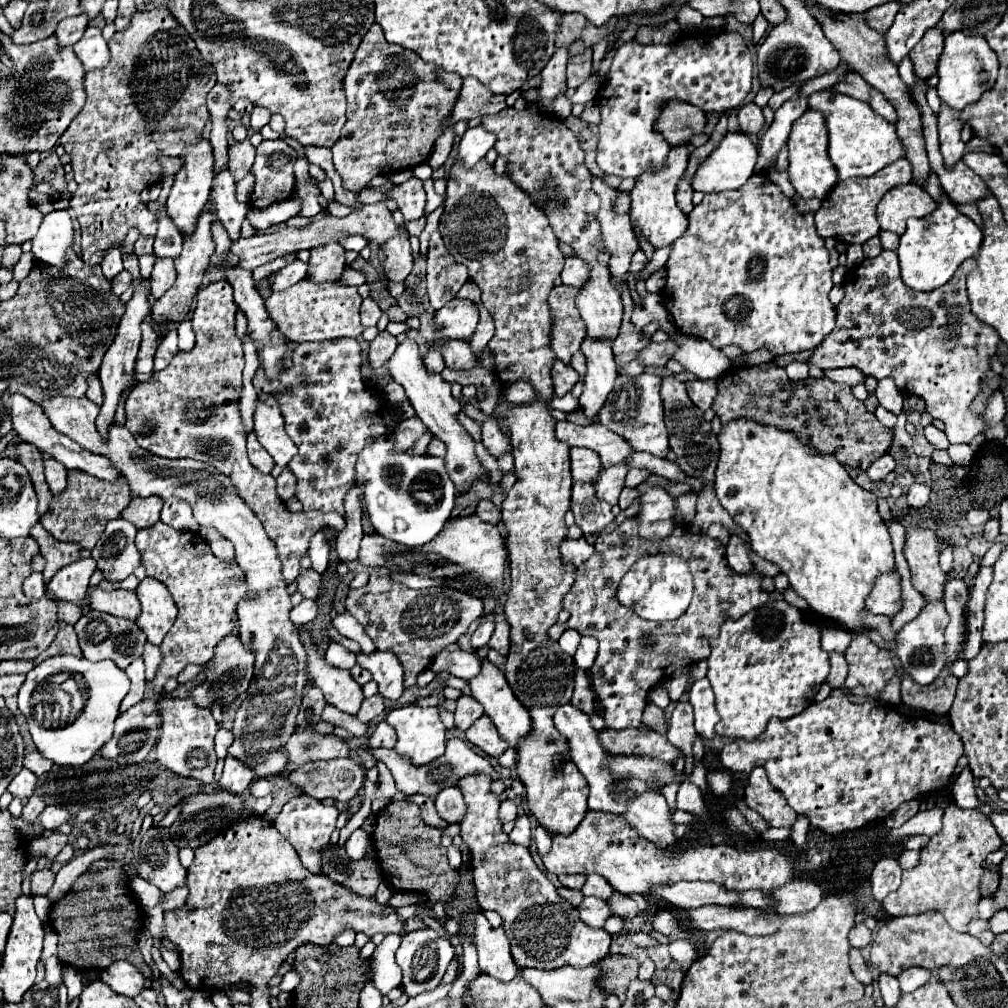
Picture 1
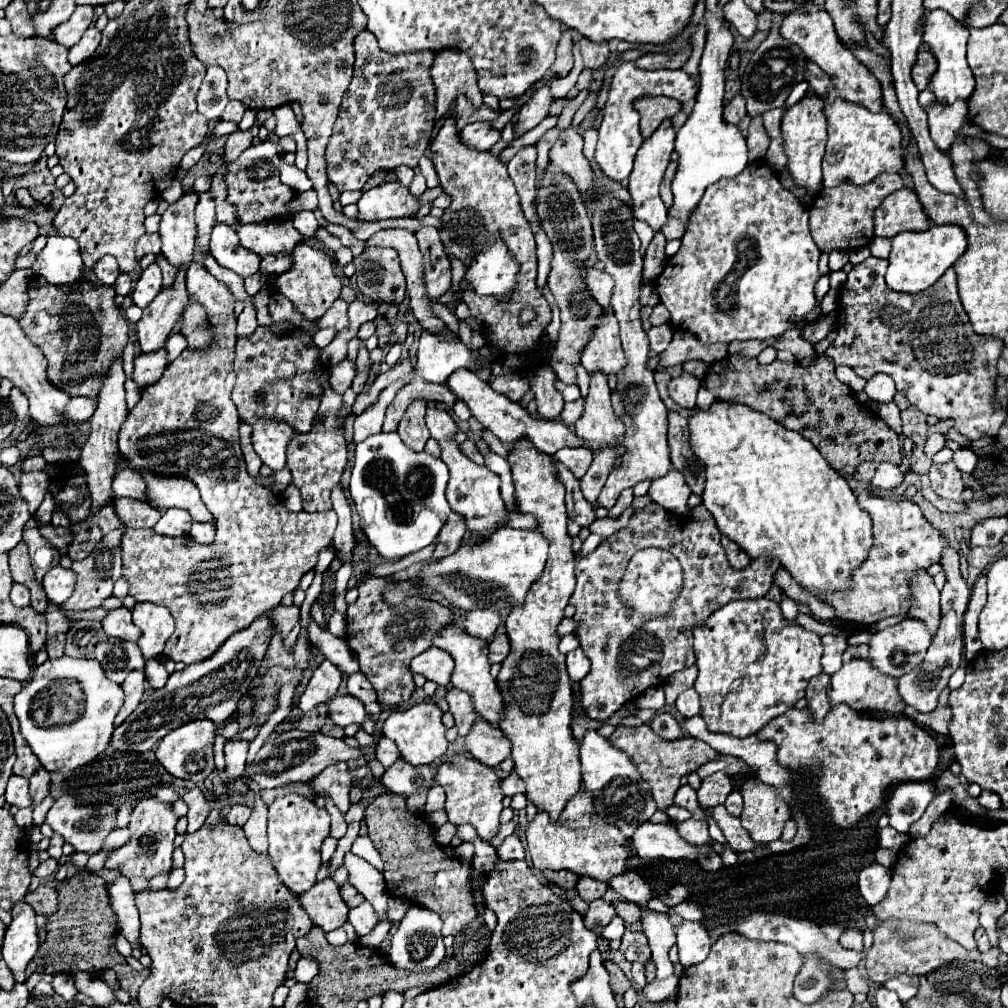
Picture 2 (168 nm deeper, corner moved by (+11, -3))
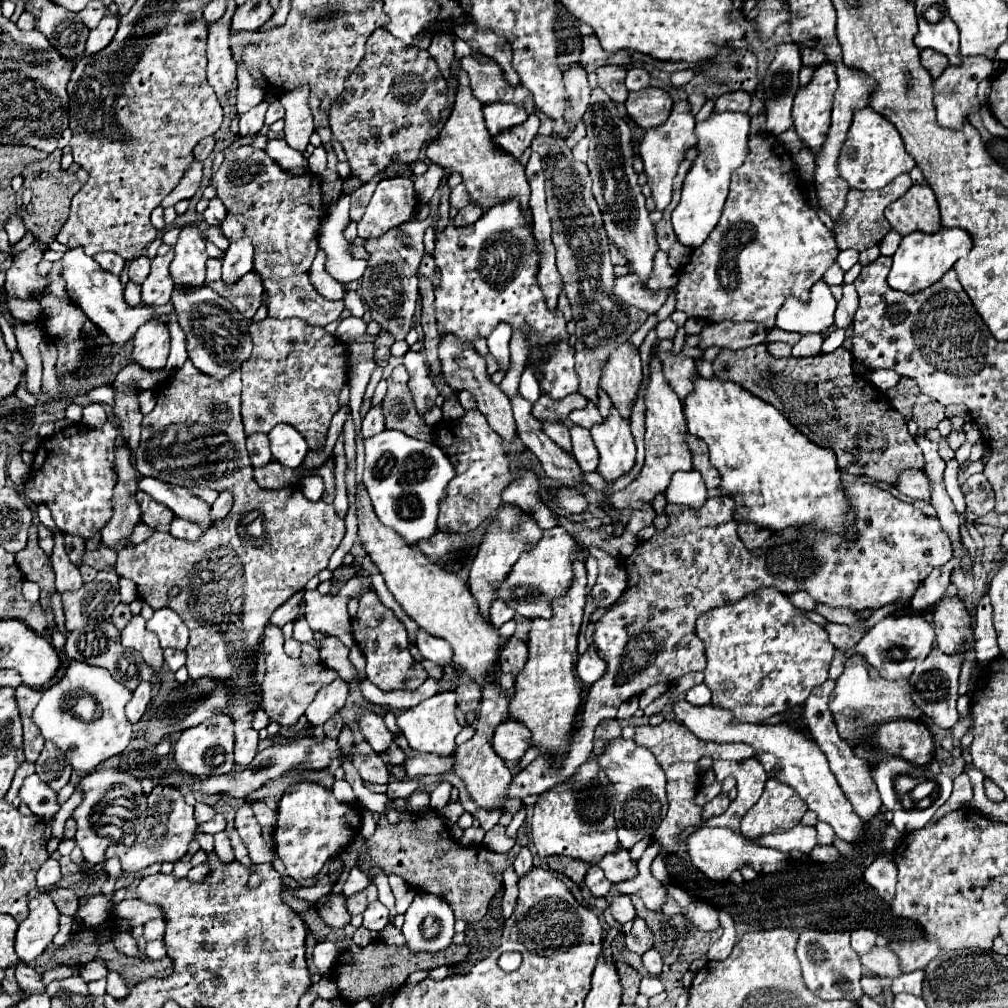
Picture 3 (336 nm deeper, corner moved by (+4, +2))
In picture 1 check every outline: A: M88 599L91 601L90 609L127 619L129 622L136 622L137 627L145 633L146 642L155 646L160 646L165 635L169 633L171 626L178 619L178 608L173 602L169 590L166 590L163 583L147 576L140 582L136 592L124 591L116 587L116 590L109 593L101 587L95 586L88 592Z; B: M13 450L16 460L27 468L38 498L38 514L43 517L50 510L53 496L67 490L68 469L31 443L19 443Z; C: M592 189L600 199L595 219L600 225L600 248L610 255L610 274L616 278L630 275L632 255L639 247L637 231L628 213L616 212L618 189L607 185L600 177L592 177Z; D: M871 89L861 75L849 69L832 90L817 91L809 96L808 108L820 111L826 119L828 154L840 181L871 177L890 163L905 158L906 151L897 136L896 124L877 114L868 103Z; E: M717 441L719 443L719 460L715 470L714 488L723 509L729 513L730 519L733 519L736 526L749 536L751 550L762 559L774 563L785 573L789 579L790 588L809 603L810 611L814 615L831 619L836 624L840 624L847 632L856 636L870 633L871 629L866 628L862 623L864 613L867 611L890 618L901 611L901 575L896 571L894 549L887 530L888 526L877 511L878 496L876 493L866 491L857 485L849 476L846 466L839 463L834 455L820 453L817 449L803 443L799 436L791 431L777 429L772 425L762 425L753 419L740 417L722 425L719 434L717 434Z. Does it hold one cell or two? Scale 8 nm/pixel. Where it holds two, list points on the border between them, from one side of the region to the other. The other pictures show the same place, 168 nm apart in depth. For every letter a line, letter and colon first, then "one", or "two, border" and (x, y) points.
A: two, border (136, 592), (141, 609), (136, 622)
B: two, border (42, 452), (44, 476), (52, 496)
C: one
D: two, border (832, 90), (850, 96), (867, 101)
E: two, border (895, 570), (881, 573), (874, 579), (873, 585), (864, 598), (867, 610)

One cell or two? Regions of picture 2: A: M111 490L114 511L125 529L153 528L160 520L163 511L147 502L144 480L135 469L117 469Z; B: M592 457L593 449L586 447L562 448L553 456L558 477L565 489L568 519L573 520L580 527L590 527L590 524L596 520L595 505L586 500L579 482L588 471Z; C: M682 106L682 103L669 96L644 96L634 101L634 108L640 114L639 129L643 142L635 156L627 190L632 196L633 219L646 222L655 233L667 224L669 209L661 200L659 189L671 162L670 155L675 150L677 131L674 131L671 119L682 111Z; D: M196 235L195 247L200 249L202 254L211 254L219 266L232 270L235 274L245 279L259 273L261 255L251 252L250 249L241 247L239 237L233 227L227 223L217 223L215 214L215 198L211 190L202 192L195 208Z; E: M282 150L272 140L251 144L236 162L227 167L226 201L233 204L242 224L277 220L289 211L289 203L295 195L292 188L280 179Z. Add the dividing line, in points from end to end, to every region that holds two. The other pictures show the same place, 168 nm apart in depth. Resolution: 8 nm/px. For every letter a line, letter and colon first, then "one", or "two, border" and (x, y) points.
A: two, border (146, 500), (123, 496), (112, 501)
B: two, border (556, 461), (559, 461), (579, 480)
C: two, border (670, 119), (666, 118), (647, 138), (643, 139)
D: two, border (216, 222), (210, 231), (210, 253)
E: one

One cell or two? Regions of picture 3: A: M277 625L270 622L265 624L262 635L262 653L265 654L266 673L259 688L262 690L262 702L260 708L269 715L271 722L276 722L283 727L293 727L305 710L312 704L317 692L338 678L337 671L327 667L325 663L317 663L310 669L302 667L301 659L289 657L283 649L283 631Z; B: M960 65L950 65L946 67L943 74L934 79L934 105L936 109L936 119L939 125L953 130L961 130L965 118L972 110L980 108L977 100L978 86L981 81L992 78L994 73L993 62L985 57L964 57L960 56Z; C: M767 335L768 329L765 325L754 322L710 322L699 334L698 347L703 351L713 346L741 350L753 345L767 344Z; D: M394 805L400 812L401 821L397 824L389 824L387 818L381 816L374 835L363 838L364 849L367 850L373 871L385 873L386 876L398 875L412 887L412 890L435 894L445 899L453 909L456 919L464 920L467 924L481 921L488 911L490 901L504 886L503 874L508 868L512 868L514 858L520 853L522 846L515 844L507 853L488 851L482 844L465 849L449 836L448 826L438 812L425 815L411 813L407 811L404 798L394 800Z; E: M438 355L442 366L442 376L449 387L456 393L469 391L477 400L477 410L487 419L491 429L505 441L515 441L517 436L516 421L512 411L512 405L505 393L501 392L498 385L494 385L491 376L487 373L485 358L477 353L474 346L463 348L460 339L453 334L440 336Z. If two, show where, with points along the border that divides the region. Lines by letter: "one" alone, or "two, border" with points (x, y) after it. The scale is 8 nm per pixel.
A: one
B: one
C: one
D: one
E: one

